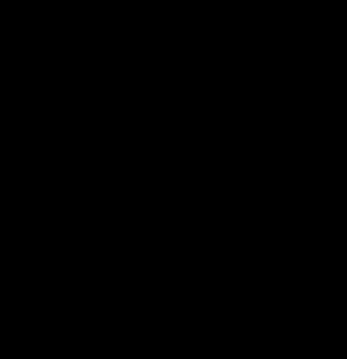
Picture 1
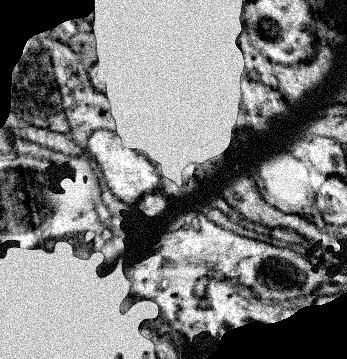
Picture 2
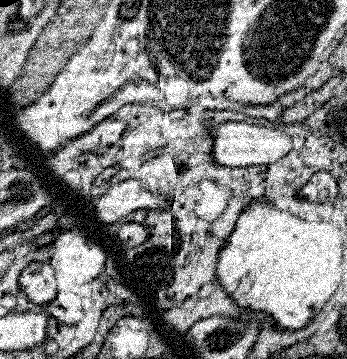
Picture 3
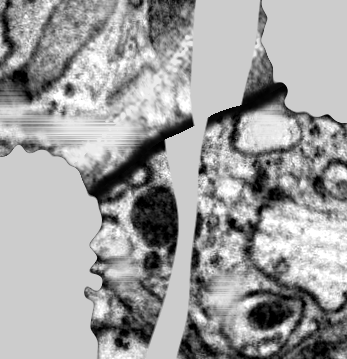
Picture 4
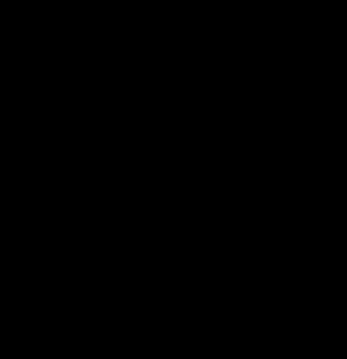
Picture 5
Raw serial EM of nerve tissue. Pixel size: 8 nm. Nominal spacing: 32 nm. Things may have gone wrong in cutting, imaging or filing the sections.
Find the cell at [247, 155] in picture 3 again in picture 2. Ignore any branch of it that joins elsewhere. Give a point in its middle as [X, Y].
[132, 178]

